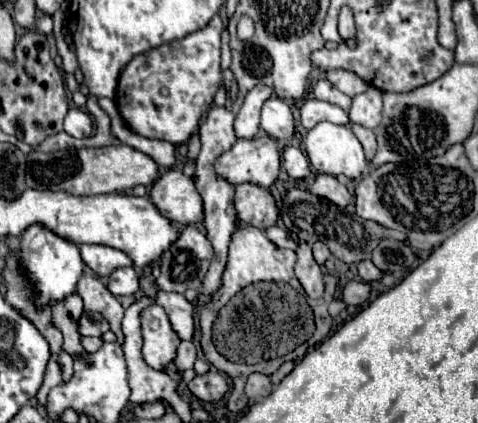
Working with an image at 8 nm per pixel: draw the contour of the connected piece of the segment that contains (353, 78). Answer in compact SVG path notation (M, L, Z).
M333 68L333 70L329 70L329 72L327 72L327 80L329 80L335 88L339 88L341 92L349 94L351 98L357 96L357 94L361 94L361 92L365 92L365 90L369 88L369 84L367 84L363 78L359 78L355 72L343 70L343 68Z

